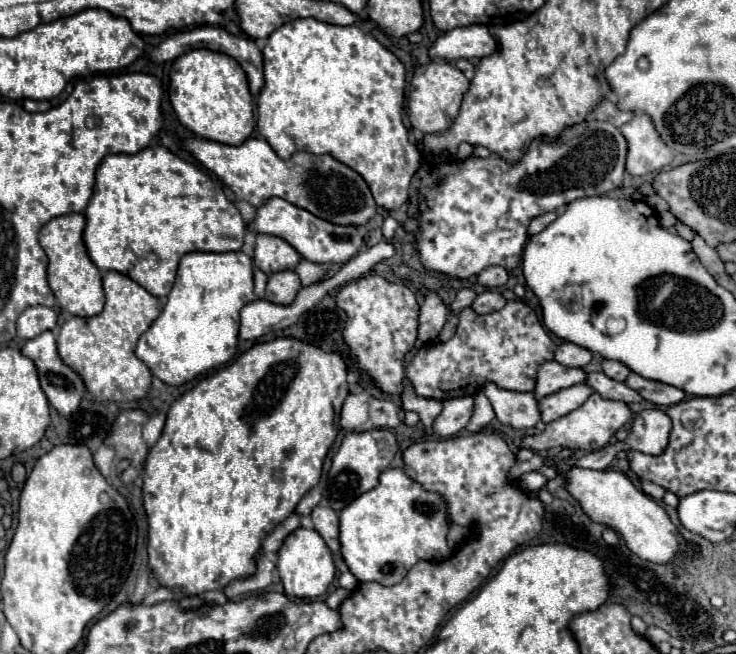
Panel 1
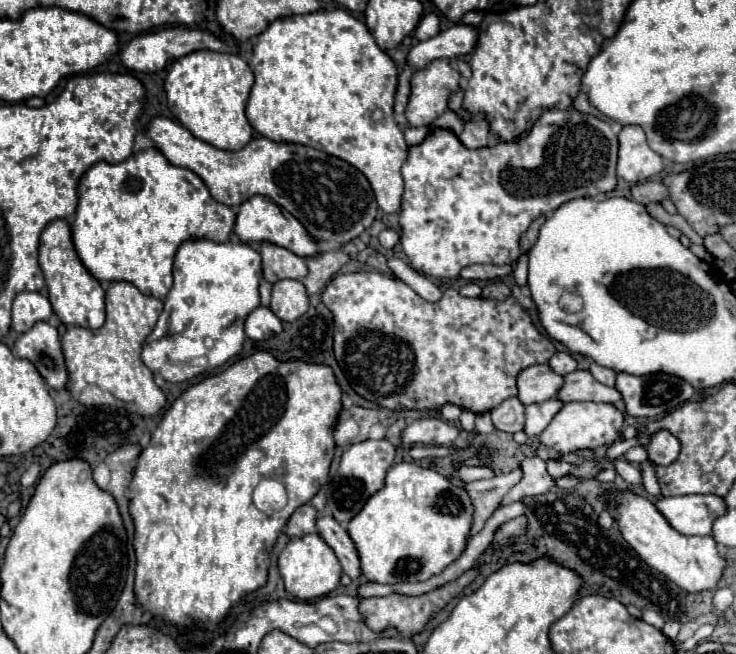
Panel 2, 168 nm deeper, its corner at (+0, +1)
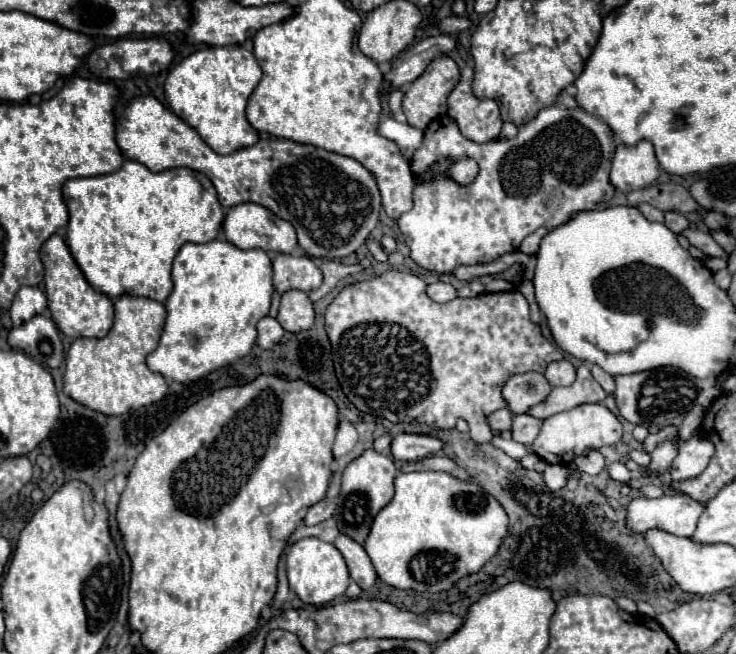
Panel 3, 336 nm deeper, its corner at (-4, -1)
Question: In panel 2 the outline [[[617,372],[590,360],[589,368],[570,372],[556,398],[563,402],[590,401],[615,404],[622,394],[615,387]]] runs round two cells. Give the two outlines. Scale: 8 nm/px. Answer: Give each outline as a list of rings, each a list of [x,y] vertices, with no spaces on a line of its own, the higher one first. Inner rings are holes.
[[[590,360],[588,371],[593,374],[593,377],[597,379],[601,384],[609,387],[615,387],[617,372],[611,370],[611,368],[606,368],[606,366],[601,366]]]
[[[587,369],[575,370],[564,378],[563,388],[556,395],[556,398],[563,402],[590,401],[615,404],[622,399],[622,394],[617,388],[601,384]]]

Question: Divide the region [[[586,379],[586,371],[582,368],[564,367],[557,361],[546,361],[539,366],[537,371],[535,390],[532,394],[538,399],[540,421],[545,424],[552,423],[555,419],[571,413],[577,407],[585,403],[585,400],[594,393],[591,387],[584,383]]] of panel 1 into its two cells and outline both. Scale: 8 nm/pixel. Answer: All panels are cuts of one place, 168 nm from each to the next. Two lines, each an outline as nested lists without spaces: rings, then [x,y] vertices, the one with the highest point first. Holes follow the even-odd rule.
[[[546,361],[537,371],[535,390],[532,394],[535,399],[541,400],[547,395],[557,393],[586,379],[586,371],[582,368],[564,367],[557,361]]]
[[[583,382],[543,397],[543,399],[538,400],[540,421],[549,424],[555,419],[571,413],[571,411],[583,405],[585,400],[593,393],[594,391],[591,390],[591,387],[588,387]]]

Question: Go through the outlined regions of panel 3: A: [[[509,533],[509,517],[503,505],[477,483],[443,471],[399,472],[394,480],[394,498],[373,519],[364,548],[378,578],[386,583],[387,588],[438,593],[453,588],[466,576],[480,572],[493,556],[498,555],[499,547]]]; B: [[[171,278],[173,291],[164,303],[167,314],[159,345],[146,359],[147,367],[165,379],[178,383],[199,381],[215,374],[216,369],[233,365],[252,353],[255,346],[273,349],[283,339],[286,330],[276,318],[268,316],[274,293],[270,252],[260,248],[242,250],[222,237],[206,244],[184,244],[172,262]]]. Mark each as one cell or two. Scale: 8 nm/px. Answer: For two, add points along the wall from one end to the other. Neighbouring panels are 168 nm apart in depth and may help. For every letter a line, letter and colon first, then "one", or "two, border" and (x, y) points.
A: one
B: two, border (267, 315), (256, 324), (256, 345)

